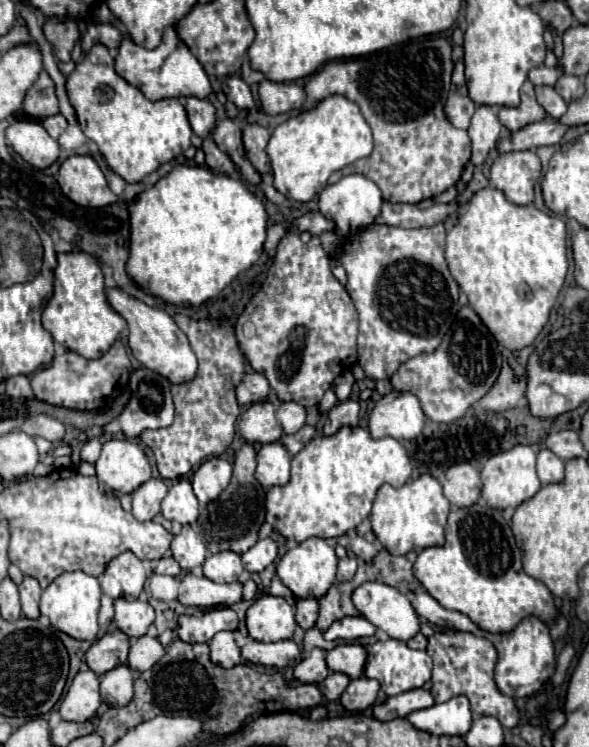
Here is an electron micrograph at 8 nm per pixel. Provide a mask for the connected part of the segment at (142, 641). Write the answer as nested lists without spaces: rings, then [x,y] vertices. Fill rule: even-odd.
[[[140,636],[132,642],[130,646],[130,656],[128,656],[128,666],[134,672],[144,672],[150,670],[162,656],[164,656],[164,646],[158,642],[158,638],[152,636]]]

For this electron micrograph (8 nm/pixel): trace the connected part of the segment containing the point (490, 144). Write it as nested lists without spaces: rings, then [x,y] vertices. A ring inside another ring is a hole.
[[[478,106],[474,116],[472,116],[472,124],[468,128],[468,136],[472,140],[472,158],[470,162],[480,168],[486,158],[488,152],[496,146],[496,140],[500,136],[500,122],[496,118],[496,112],[492,106]]]

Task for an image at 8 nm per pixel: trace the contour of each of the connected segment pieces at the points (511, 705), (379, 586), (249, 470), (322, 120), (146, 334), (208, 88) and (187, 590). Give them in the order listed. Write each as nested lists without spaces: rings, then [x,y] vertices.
[[[436,632],[428,638],[426,652],[434,660],[432,696],[436,702],[446,702],[454,696],[466,696],[476,716],[494,716],[502,722],[504,728],[518,726],[520,712],[516,708],[514,698],[502,694],[494,682],[494,666],[498,654],[490,640],[474,636],[470,632]]]
[[[364,582],[352,594],[354,606],[376,628],[394,640],[410,640],[420,632],[420,620],[410,600],[382,582]]]
[[[244,444],[240,448],[240,452],[236,454],[234,460],[234,476],[230,480],[230,484],[226,486],[226,490],[218,496],[218,500],[214,500],[212,504],[206,506],[208,510],[208,550],[210,552],[224,552],[224,550],[232,550],[236,554],[242,554],[244,550],[248,550],[250,546],[256,544],[258,540],[258,530],[260,524],[264,524],[264,516],[266,516],[266,494],[262,484],[254,478],[254,470],[256,470],[256,450],[252,448],[252,444]]]
[[[330,96],[316,108],[304,110],[276,126],[266,144],[266,152],[270,156],[276,190],[286,198],[308,202],[326,186],[330,174],[370,156],[372,132],[354,102],[344,96]]]
[[[106,288],[106,300],[110,308],[128,322],[128,332],[130,332],[128,346],[140,364],[144,364],[150,370],[156,370],[158,374],[164,374],[172,384],[188,382],[196,376],[198,370],[196,356],[192,354],[186,334],[176,326],[174,318],[168,312],[160,308],[152,308],[120,288]]]
[[[168,26],[164,32],[164,40],[158,48],[146,50],[136,46],[130,38],[124,38],[116,56],[116,72],[132,86],[140,88],[148,100],[162,100],[162,98],[208,98],[212,94],[212,84],[208,74],[204,72],[198,58],[184,46],[178,38],[174,26]]]
[[[188,572],[180,584],[178,600],[186,606],[202,606],[202,608],[232,606],[242,600],[242,588],[244,584],[240,582],[218,584],[208,580],[206,576],[196,576]]]

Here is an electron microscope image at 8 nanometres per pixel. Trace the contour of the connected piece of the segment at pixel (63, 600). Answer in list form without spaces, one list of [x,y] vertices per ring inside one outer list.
[[[84,572],[60,574],[40,598],[40,612],[50,618],[50,624],[76,640],[94,640],[98,634],[98,608],[100,608],[100,584],[94,576]]]

